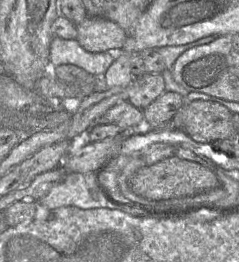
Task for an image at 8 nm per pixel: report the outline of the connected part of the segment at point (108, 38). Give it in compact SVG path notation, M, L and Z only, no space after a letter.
M87 16L75 25L77 42L89 52L117 52L127 39L127 33L118 24L103 17Z

